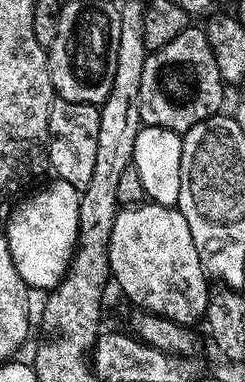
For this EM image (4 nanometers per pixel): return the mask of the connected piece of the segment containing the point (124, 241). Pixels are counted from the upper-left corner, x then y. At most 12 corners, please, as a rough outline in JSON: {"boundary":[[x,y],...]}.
{"boundary":[[122,206],[112,282],[138,308],[204,320],[211,283],[187,217]]}

